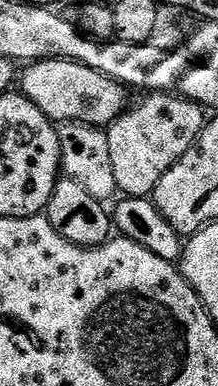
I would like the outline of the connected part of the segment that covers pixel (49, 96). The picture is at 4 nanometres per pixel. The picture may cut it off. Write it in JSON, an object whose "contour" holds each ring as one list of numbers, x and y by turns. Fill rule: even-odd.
{"contour":[[46,58,43,62,29,63,23,70,26,71,23,74,21,71,20,74,20,93,28,100,32,100,32,104,36,104,36,108,40,108,40,112,44,112,44,116,48,116,50,121,55,124,81,122,88,126,108,128,128,108,127,87,121,86,116,80,112,80,79,62,69,62,63,58]]}

